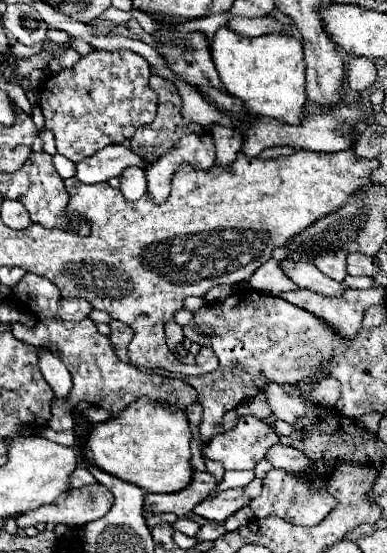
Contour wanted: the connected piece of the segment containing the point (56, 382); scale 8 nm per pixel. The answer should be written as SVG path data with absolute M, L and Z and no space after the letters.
M37 347L37 357L39 357L39 369L45 381L53 387L55 395L67 397L67 393L71 391L71 375L63 365L63 361L47 347Z

